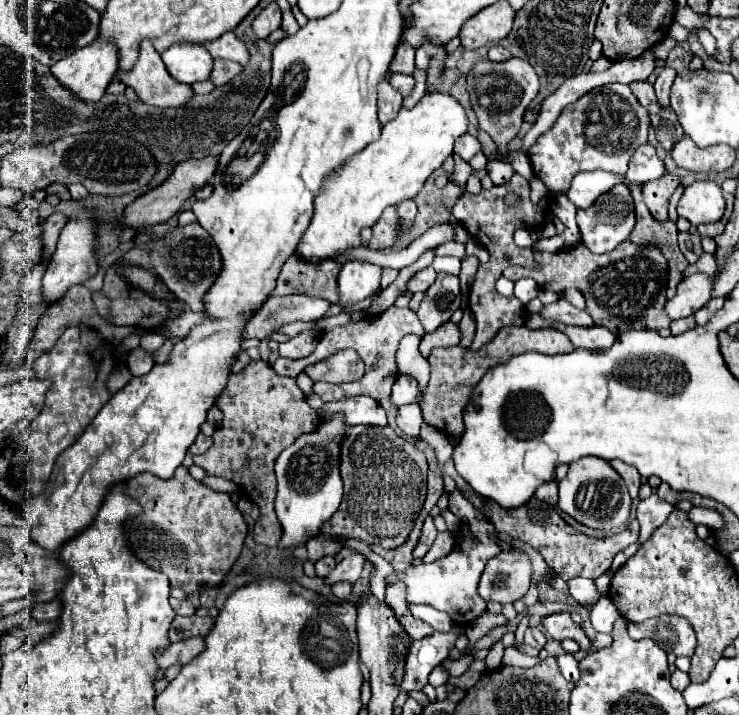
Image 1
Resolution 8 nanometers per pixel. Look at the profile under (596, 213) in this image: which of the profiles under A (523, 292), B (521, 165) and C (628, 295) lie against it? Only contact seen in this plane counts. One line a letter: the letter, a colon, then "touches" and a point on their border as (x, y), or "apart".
A: apart
B: apart
C: touches (602, 253)

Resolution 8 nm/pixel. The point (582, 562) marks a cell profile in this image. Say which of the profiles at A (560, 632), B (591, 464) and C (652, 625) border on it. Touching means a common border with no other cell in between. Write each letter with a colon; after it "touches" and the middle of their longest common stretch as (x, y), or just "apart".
A: apart
B: touches (616, 529)
C: apart

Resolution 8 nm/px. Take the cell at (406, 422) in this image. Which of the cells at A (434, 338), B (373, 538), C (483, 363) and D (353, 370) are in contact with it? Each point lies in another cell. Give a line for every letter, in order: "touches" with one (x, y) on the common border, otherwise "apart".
A: apart
B: touches (405, 437)
C: touches (421, 411)
D: apart

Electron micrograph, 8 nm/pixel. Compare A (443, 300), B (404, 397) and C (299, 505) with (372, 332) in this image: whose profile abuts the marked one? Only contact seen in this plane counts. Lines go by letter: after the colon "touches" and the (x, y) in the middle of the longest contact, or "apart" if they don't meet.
A: touches (420, 322)
B: touches (393, 385)
C: touches (319, 397)

